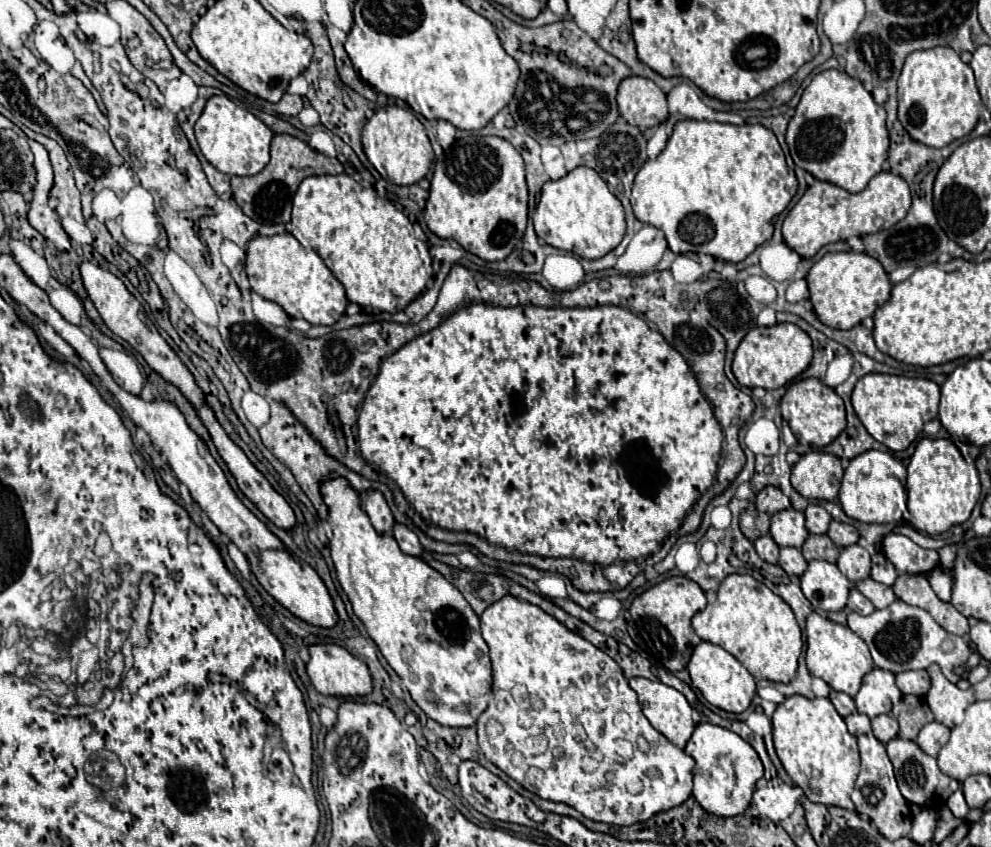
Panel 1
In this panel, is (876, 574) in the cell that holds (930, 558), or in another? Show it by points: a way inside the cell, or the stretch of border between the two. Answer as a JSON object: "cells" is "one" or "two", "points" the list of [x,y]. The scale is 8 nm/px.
{"cells":"two","points":[[882,552],[895,565],[895,568],[898,570],[898,573],[900,573]]}

